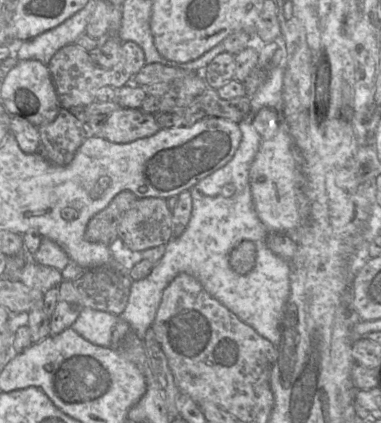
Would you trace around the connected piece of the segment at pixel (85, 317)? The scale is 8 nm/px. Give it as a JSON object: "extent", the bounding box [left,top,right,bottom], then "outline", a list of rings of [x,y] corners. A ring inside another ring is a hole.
{"extent":[71,66,291,347],"outline":[[[270,66],[267,69],[264,82],[250,97],[251,108],[249,114],[238,123],[242,139],[233,158],[225,166],[202,179],[189,190],[192,197],[192,211],[187,227],[179,237],[172,238],[166,243],[165,252],[162,258],[154,265],[151,273],[144,279],[132,282],[124,311],[120,315],[115,315],[88,307],[82,309],[71,328],[85,340],[98,346],[110,347],[112,329],[119,319],[128,322],[142,340],[153,324],[164,289],[178,274],[187,273],[193,276],[212,297],[217,299],[241,321],[251,326],[259,335],[275,346],[280,344],[285,308],[290,293],[291,265],[289,261],[275,254],[267,245],[270,230],[262,223],[254,209],[249,170],[263,140],[253,124],[254,118],[265,107],[277,110],[281,114],[284,74],[285,68],[283,67]],[[243,240],[251,241],[256,250],[255,264],[247,274],[238,273],[229,263],[231,250]]]}

